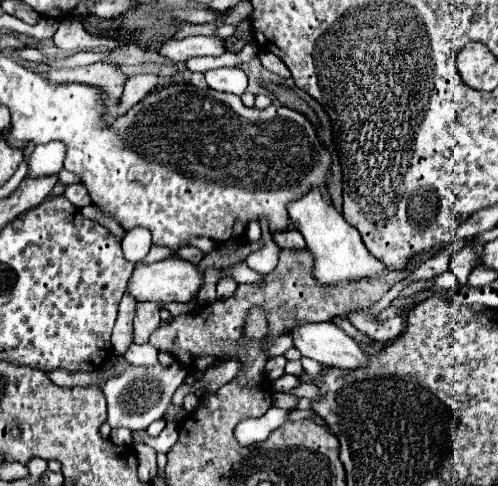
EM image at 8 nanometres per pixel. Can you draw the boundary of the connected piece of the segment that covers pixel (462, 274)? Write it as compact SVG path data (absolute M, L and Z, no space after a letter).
M461 248L451 254L451 272L461 284L467 282L471 270L481 262L481 248Z

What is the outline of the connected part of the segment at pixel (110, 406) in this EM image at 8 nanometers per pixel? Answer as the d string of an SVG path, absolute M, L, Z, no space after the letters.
M175 362L171 366L127 366L121 374L109 378L103 386L107 398L107 422L111 428L129 428L129 430L147 430L147 426L163 418L175 390L183 384L187 368Z

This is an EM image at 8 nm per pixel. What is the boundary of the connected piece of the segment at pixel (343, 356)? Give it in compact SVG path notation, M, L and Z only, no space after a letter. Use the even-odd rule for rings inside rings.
M333 322L299 324L293 330L287 330L287 334L303 356L317 360L319 364L347 370L367 366L367 354Z

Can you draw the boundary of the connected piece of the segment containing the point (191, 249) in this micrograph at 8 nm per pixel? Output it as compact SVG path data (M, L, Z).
M183 246L183 248L177 250L175 256L185 258L185 260L189 260L189 262L193 262L193 264L199 264L201 258L203 258L203 252L201 252L199 248L195 248L195 246Z

